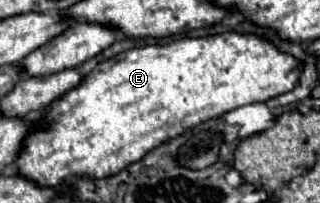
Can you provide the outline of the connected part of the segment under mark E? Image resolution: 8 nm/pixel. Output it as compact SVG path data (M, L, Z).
M230 31L230 33L208 35L208 37L182 37L182 39L176 39L176 41L166 43L166 45L146 45L146 47L128 49L128 51L120 53L118 57L112 57L112 59L102 61L94 71L90 71L86 75L86 79L84 79L84 83L80 87L68 91L62 99L58 99L56 103L52 103L52 107L46 113L46 119L48 119L48 125L50 127L40 129L40 131L34 131L34 133L30 133L24 139L24 149L20 151L20 157L16 161L18 163L18 175L22 175L26 179L34 179L38 185L52 185L52 187L54 185L60 185L68 177L76 177L76 175L90 175L90 177L110 177L110 175L116 175L122 169L126 169L130 163L140 161L140 157L144 157L148 151L152 151L160 143L164 143L164 141L168 141L172 137L178 137L184 129L194 127L198 123L204 123L208 119L220 117L220 115L224 115L228 111L234 111L234 109L238 109L242 105L250 105L250 103L258 103L258 101L268 101L268 99L274 99L274 97L278 97L282 93L288 93L288 91L292 91L300 83L300 77L302 77L302 61L298 61L290 53L280 51L268 39L258 37L258 35L252 35L252 33L240 35L240 33Z

